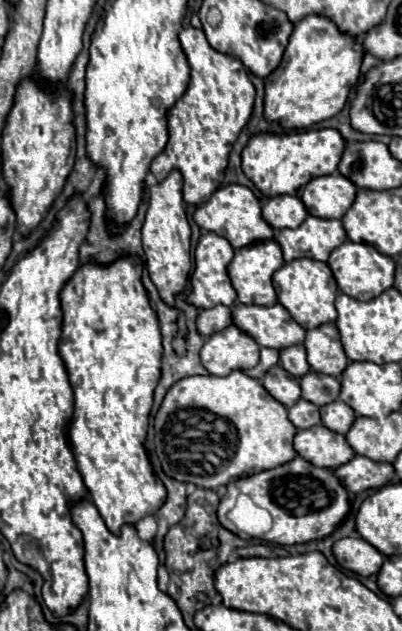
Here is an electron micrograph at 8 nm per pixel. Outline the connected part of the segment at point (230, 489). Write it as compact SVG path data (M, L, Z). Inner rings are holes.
M294 457L290 463L284 463L276 469L242 477L226 485L226 495L220 499L216 515L220 525L230 531L234 531L234 525L226 519L226 513L234 507L238 493L246 493L254 497L254 503L258 507L264 507L270 511L274 525L264 535L264 541L276 543L276 545L296 545L296 543L306 543L314 539L324 539L344 521L350 509L348 493L342 487L342 483L334 477L334 473L330 469L318 469L302 457Z

